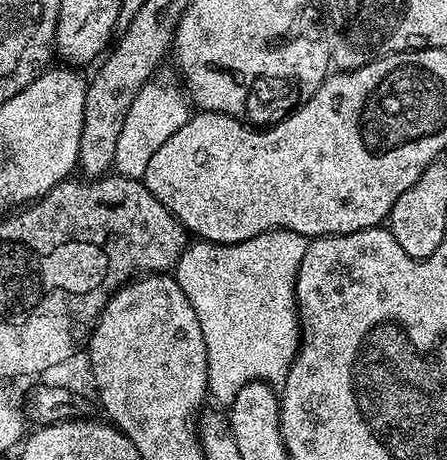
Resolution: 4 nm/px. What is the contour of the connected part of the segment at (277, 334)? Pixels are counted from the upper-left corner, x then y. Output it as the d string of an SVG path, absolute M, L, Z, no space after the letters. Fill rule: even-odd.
M262 231L257 237L249 237L249 241L240 243L209 243L206 241L192 242L181 253L181 257L173 268L173 278L177 285L181 285L181 293L189 299L189 305L193 307L193 313L197 315L197 321L201 327L201 337L207 350L207 389L210 398L216 399L223 405L229 405L237 393L250 383L269 383L281 385L287 380L287 374L291 364L295 361L295 356L299 354L301 346L301 328L299 325L299 309L295 301L295 282L297 281L297 269L301 265L301 257L305 257L305 249L308 240L304 236L292 231Z

